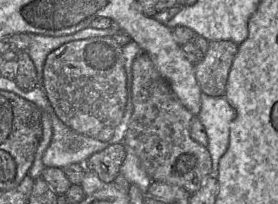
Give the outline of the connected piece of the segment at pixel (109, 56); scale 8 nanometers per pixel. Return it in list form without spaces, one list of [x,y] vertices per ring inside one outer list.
[[[94,37],[63,44],[46,58],[42,88],[55,115],[71,130],[100,141],[112,138],[128,101],[122,46],[112,37]]]

